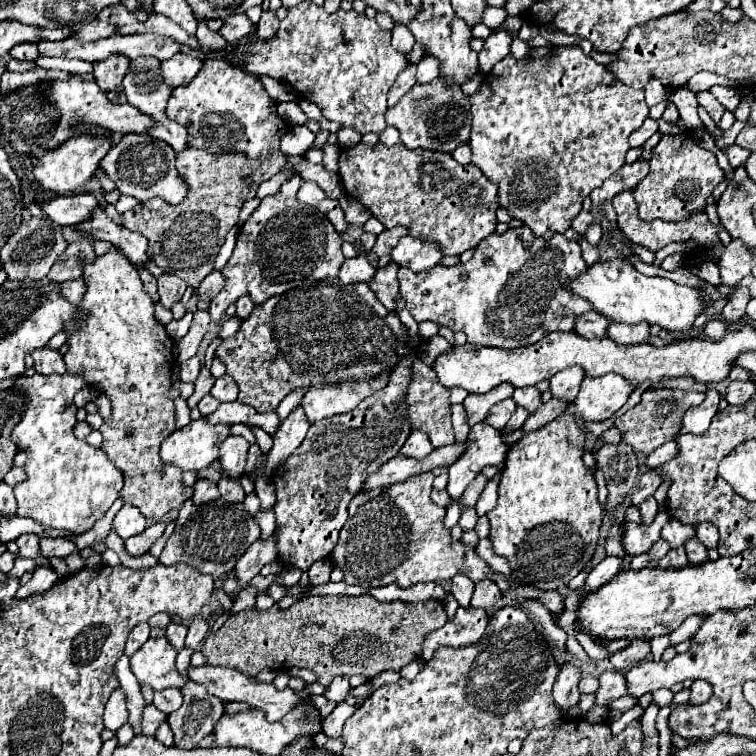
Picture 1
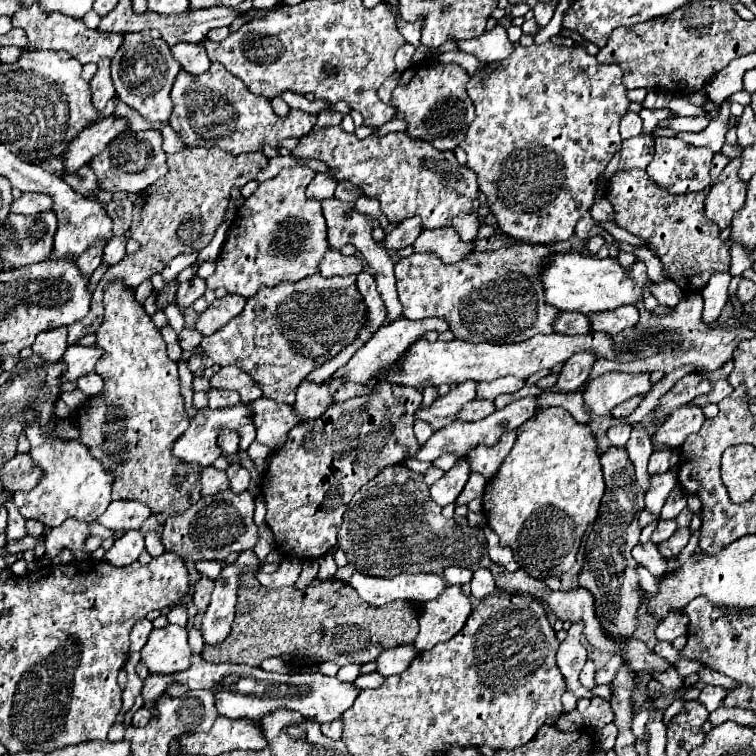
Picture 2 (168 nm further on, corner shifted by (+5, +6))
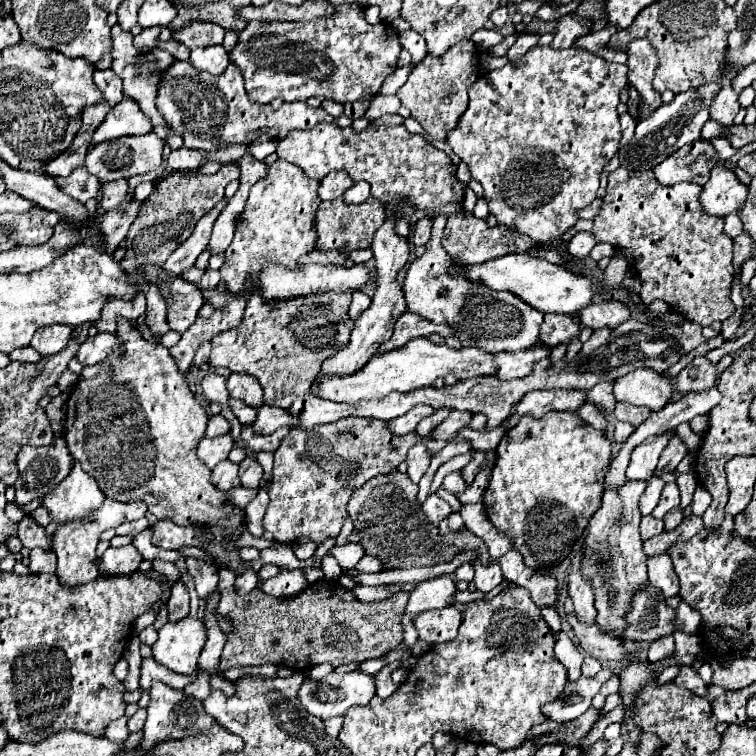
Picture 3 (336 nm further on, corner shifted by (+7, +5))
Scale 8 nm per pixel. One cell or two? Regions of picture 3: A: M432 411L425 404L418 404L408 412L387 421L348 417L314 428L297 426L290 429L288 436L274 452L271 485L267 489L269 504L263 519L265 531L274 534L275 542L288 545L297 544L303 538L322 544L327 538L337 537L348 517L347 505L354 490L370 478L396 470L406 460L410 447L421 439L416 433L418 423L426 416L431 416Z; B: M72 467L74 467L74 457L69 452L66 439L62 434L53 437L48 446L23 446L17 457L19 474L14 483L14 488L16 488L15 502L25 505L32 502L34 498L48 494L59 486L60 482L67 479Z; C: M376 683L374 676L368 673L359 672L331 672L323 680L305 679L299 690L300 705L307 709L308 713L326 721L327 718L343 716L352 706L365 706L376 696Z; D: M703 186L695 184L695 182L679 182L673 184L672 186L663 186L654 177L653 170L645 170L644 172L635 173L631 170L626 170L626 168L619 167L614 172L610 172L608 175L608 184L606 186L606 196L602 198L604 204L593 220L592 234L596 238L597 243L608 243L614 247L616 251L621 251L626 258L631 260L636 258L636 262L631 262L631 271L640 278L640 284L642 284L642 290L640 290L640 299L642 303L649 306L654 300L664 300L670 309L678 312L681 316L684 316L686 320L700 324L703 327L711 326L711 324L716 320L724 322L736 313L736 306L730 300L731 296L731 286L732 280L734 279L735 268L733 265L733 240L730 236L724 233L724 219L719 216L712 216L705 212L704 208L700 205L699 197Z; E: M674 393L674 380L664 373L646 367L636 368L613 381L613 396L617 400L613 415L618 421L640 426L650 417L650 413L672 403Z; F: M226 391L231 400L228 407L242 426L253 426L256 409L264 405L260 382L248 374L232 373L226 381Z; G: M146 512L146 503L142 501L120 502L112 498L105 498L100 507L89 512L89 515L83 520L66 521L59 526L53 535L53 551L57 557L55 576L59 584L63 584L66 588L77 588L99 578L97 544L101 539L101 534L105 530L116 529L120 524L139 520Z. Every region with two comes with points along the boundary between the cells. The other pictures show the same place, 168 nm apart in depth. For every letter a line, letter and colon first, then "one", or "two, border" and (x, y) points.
A: two, border (387, 421), (386, 427), (395, 435), (404, 435), (409, 431), (415, 431)
B: one
C: one
D: one
E: two, border (617, 401), (642, 406), (649, 413)
F: two, border (231, 399), (238, 399), (255, 409)
G: one

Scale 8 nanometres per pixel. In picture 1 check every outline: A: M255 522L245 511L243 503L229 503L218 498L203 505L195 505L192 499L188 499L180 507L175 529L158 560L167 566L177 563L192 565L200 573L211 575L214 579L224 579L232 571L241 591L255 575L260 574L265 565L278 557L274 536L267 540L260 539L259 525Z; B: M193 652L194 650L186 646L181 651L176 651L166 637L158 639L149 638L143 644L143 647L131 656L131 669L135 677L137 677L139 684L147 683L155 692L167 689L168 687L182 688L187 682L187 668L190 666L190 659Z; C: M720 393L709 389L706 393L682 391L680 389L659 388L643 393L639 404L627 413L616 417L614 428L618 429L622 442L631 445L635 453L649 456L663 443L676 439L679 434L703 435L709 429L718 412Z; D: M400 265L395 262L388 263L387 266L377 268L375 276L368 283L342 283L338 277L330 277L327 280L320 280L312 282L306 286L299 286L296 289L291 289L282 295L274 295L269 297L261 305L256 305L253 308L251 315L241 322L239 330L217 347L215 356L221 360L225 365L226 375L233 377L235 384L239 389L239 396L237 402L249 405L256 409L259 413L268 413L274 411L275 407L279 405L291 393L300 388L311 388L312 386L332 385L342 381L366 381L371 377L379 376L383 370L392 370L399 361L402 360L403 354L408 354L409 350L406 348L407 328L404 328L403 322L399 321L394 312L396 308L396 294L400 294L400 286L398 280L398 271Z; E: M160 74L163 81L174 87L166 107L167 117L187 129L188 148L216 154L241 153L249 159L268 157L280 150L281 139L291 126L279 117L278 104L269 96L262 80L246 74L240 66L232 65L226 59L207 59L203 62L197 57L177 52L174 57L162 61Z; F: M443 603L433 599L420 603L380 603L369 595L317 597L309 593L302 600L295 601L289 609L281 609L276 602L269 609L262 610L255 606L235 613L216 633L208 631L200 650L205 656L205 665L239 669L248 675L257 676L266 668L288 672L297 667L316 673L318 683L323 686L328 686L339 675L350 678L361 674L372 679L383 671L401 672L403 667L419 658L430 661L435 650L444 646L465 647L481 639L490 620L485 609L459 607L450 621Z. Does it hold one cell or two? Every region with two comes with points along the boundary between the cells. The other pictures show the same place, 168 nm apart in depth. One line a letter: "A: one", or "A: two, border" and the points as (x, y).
A: two, border (259, 538), (238, 558), (234, 565), (234, 571)
B: two, border (178, 651), (175, 665), (177, 670), (186, 679)
C: two, border (706, 393), (700, 403), (693, 405), (683, 415), (680, 433)
D: two, border (368, 283), (368, 287), (376, 297), (393, 312)
E: two, border (204, 62), (187, 84), (174, 88)
F: two, border (448, 621), (432, 630), (422, 640), (421, 657)

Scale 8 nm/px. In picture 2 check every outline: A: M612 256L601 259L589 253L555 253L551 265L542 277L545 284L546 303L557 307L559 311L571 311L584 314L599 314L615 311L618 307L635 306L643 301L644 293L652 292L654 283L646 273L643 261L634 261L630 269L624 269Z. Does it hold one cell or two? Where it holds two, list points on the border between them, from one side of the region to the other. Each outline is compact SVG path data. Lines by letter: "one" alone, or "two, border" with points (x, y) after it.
A: one

